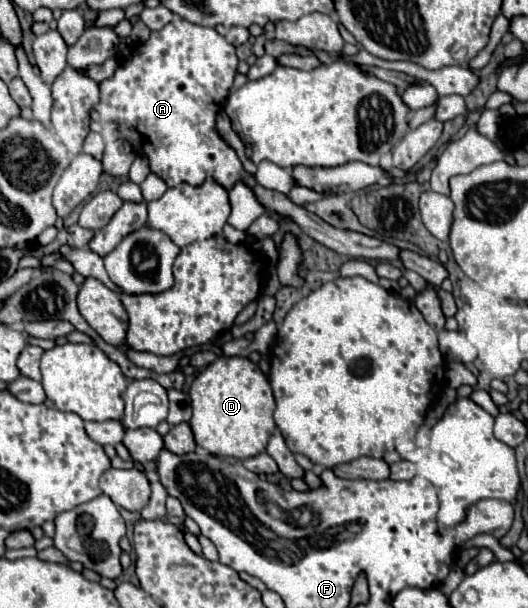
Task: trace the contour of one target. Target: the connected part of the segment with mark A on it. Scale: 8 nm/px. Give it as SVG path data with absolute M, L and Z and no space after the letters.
M176 16L162 30L150 32L146 42L134 44L130 60L124 64L120 62L112 78L98 82L100 102L94 110L102 120L122 126L122 136L132 146L142 144L142 152L150 162L150 172L162 178L170 188L182 182L200 186L206 178L212 178L222 188L232 190L240 180L254 192L256 200L266 210L290 218L308 236L330 250L352 258L398 260L396 246L360 232L334 228L316 214L294 204L286 194L260 186L256 178L244 170L238 154L216 130L216 114L222 108L222 98L230 94L236 66L236 50L224 36L214 28L198 26Z

